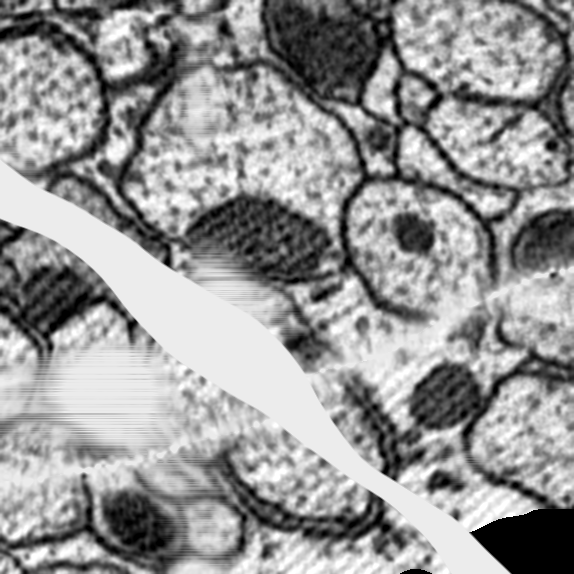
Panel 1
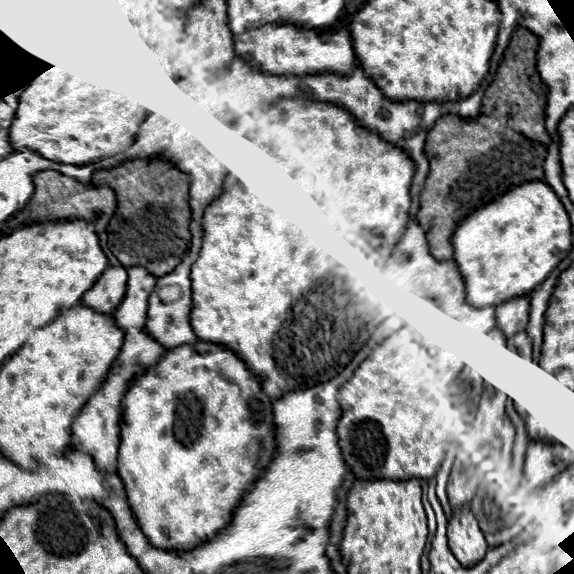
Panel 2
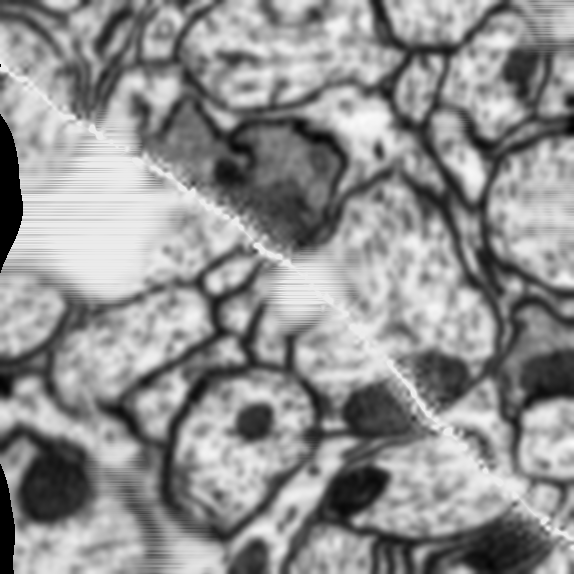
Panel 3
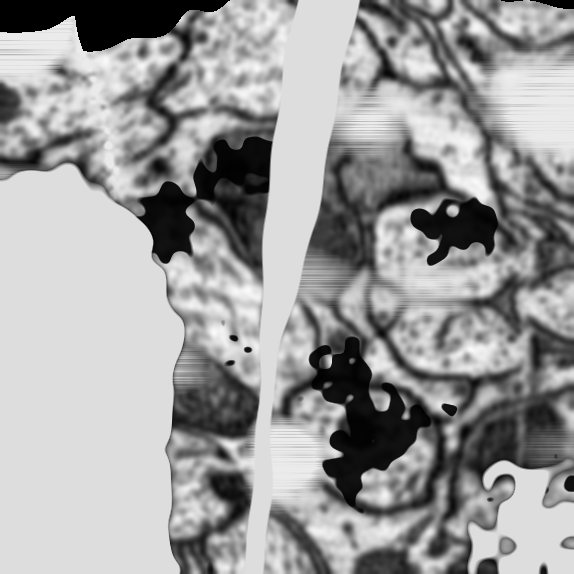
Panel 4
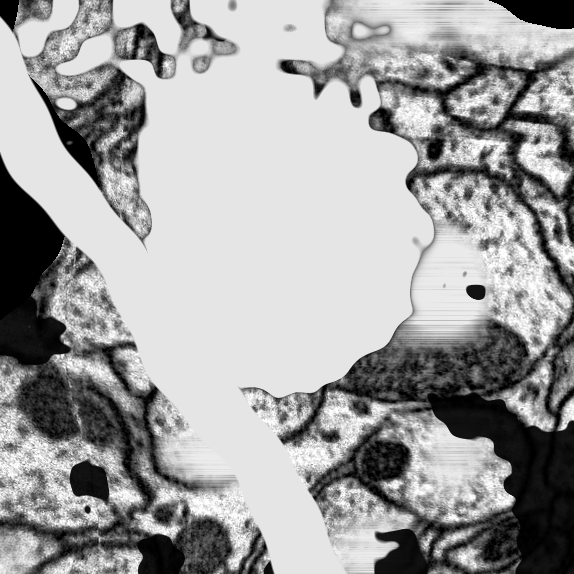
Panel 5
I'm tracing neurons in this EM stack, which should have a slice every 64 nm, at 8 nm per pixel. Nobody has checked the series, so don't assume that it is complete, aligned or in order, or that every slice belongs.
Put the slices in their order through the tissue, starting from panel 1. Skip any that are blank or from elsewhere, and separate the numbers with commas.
1, 4, 5, 2, 3

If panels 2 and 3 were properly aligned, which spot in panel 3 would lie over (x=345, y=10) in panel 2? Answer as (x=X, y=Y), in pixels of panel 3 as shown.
(x=508, y=140)

